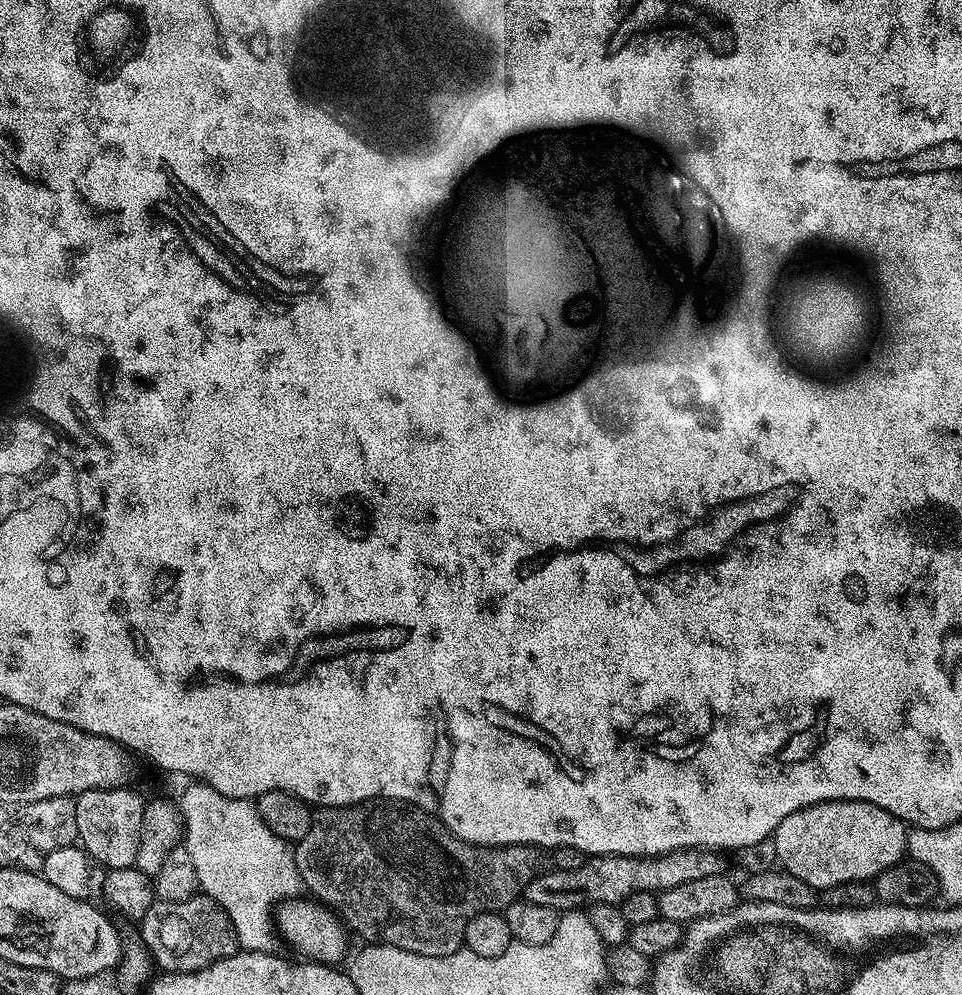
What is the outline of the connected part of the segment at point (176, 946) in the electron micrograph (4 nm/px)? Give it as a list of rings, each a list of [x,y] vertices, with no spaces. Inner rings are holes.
[[[203,894],[182,902],[157,900],[139,921],[138,935],[148,947],[155,967],[164,972],[197,972],[238,950],[236,931],[218,902]]]

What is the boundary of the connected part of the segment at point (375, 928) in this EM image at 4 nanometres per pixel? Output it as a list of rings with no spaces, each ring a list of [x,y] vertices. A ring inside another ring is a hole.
[[[364,800],[361,804],[351,804],[348,808],[320,808],[312,817],[312,825],[306,838],[299,840],[294,851],[301,885],[307,891],[309,888],[316,895],[313,897],[319,903],[325,908],[331,908],[353,933],[356,931],[364,939],[364,942],[389,944],[423,956],[449,956],[461,951],[465,947],[464,935],[472,918],[482,912],[499,913],[513,904],[516,899],[523,897],[524,888],[530,882],[534,882],[534,878],[553,871],[552,854],[547,848],[539,848],[533,844],[505,844],[503,848],[480,848],[476,844],[467,844],[464,840],[459,840],[454,833],[449,832],[441,820],[437,820],[432,813],[395,800]]]

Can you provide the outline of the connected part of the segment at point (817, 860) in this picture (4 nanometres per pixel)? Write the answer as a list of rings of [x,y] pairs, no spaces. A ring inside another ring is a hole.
[[[827,800],[782,818],[774,833],[776,859],[783,871],[817,890],[855,880],[872,882],[882,870],[905,859],[909,831],[903,820],[874,802]]]

